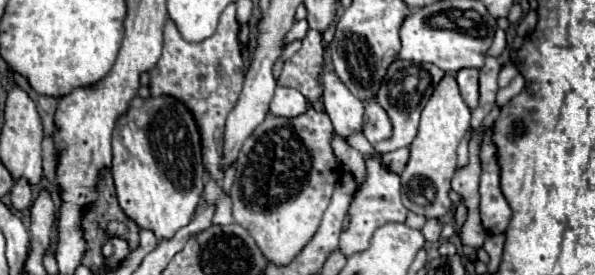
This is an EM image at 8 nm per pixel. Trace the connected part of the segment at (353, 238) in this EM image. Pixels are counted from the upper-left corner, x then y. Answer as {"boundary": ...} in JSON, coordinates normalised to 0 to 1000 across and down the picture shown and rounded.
{"boundary":[[[618,582],[615,611],[618,611],[618,647],[602,684],[602,698],[595,705],[588,764],[585,764],[585,778],[588,778],[588,822],[571,858],[571,909],[582,931],[615,909],[622,895],[625,851],[639,822],[645,822],[652,807],[682,807],[682,793],[686,793],[686,764],[672,735],[672,647],[669,647],[669,633],[649,618],[639,596],[639,582],[635,589],[632,582]]]}

